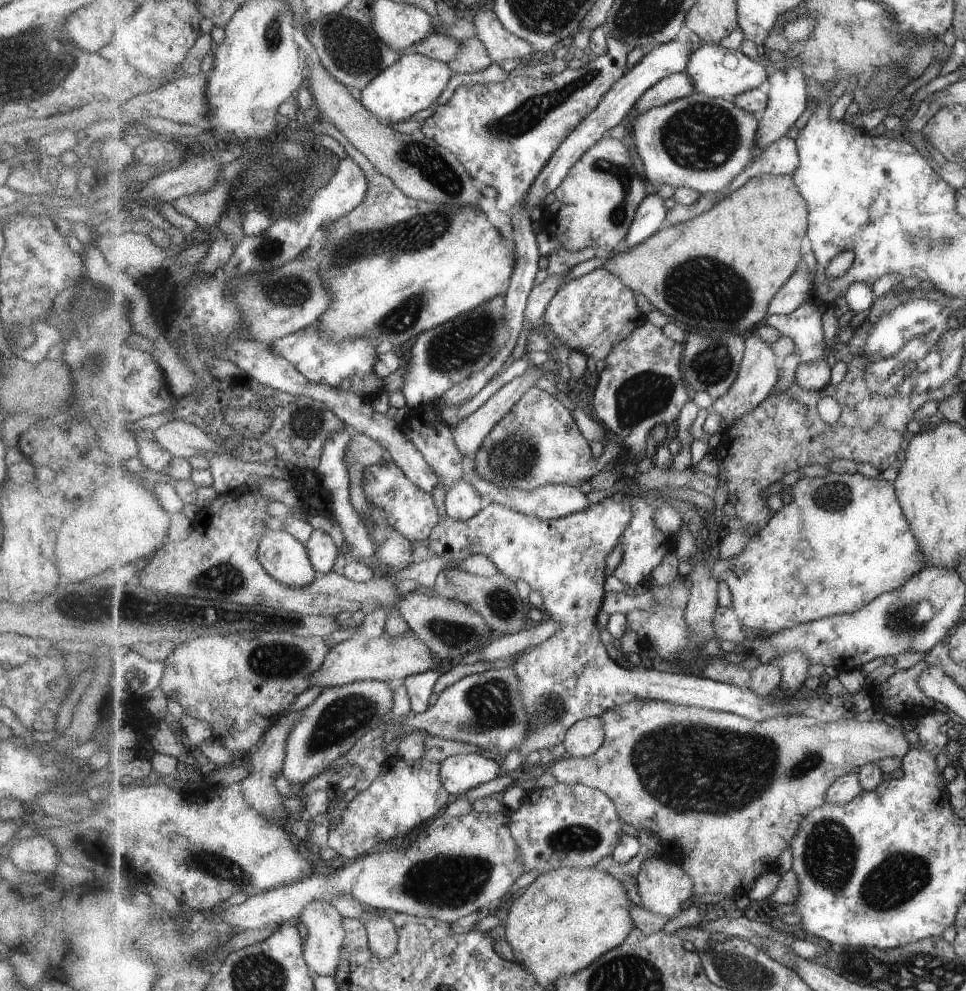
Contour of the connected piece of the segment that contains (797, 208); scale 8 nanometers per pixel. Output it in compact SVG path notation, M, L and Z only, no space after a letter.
M761 174L697 218L675 226L666 224L633 248L623 243L619 256L609 256L601 268L619 276L635 294L644 294L655 309L689 330L745 332L764 322L773 298L803 264L809 213L808 201L792 175Z

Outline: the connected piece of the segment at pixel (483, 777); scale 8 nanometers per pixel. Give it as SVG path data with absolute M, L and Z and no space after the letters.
M482 754L453 755L440 765L443 784L453 797L461 796L502 774L499 764Z

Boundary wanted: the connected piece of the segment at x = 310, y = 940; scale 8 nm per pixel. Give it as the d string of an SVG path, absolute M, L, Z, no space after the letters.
M313 900L299 921L308 930L304 957L309 968L317 975L336 975L346 935L344 916L331 903Z

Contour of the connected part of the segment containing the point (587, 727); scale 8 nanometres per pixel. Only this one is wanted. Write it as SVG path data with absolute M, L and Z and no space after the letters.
M602 716L580 720L571 727L563 742L566 755L571 757L591 756L605 742L605 724Z

